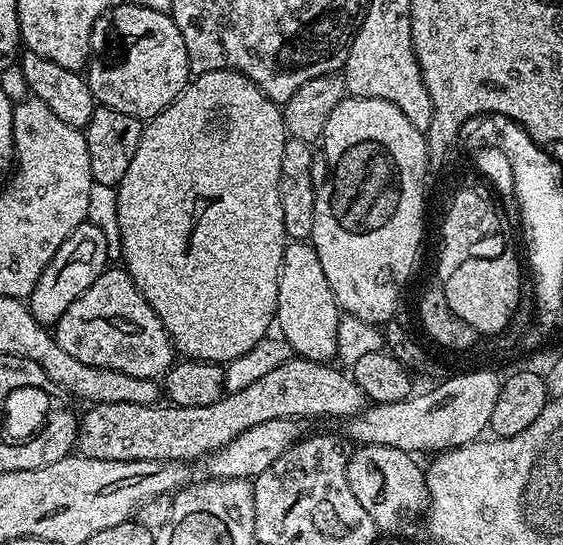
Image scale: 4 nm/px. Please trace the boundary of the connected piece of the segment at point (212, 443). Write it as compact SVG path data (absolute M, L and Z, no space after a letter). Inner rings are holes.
M289 358L282 365L276 366L259 381L252 382L238 391L223 395L212 406L192 406L191 408L176 408L173 406L140 406L132 402L112 402L111 404L96 404L87 407L86 413L81 413L78 425L77 451L88 458L101 460L190 460L201 461L211 452L220 450L226 444L231 444L244 430L252 430L252 426L260 426L260 422L268 422L272 418L307 418L306 416L343 416L349 418L367 407L368 399L357 385L349 371L341 367L333 368L330 362Z

